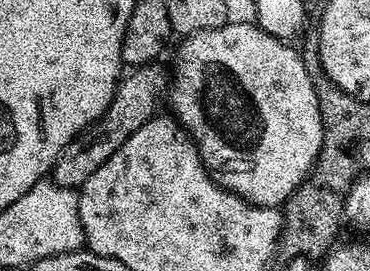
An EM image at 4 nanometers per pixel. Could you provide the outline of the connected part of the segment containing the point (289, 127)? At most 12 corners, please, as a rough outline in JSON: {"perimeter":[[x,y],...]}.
{"perimeter":[[180,39],[172,117],[224,190],[277,208],[325,147],[296,48]]}

